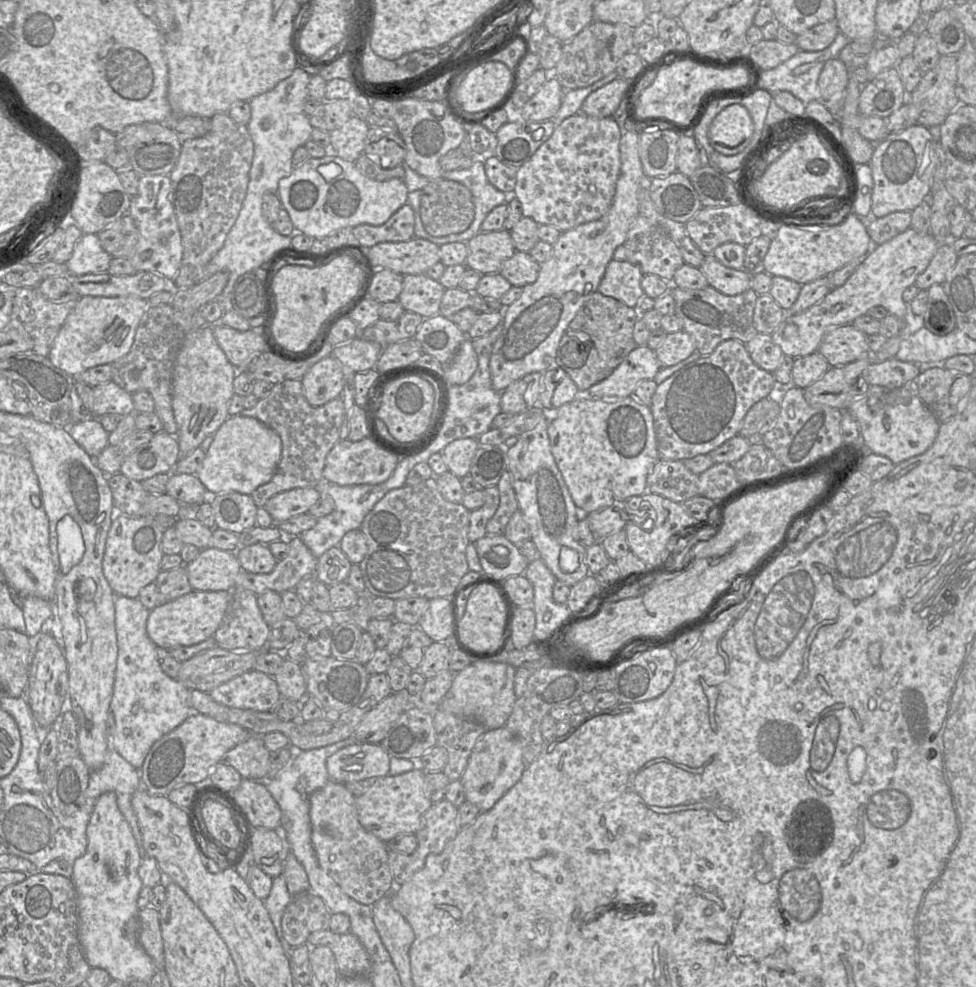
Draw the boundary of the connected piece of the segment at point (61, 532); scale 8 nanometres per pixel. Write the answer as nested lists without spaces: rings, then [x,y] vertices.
[[[69,515],[57,523],[58,553],[63,573],[76,565],[85,553],[85,544],[80,526]]]

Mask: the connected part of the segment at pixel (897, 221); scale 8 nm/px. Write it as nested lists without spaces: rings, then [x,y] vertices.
[[[897,211],[880,218],[866,220],[867,231],[873,245],[883,244],[911,226],[911,212]]]

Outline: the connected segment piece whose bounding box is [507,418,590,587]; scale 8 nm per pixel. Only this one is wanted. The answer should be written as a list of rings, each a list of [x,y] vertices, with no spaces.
[[[543,418],[531,430],[518,436],[518,441],[507,451],[508,471],[526,523],[531,531],[531,540],[536,545],[540,558],[557,580],[569,587],[588,576],[586,547],[578,542],[580,511],[576,507],[550,450],[549,423]]]

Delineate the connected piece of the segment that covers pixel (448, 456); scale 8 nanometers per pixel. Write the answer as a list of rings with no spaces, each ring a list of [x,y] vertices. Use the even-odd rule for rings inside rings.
[[[460,438],[450,442],[442,452],[448,470],[462,478],[470,474],[470,466],[479,447],[477,438]]]

